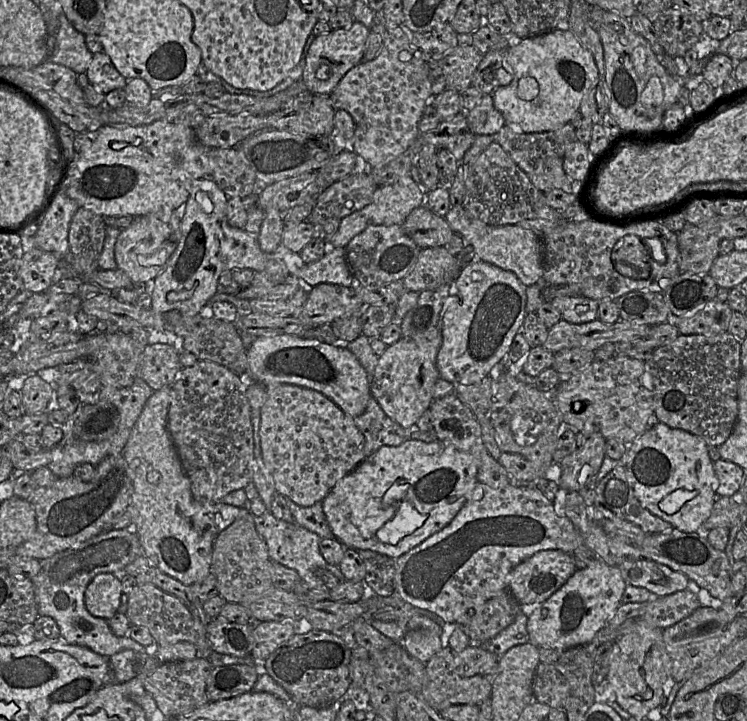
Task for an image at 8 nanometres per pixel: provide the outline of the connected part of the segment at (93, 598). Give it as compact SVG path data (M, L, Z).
M111 573L98 574L85 590L85 608L91 615L108 620L118 611L122 593L118 577Z

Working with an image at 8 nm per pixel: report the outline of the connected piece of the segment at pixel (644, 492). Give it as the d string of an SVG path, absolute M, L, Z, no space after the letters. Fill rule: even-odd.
M657 422L626 451L626 477L640 505L684 532L696 532L710 516L718 478L705 441L685 430Z

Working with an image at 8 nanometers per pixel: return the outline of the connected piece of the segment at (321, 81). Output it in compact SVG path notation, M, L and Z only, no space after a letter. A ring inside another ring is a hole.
M354 21L349 28L317 36L308 51L300 82L311 93L329 96L343 76L363 61L370 28Z

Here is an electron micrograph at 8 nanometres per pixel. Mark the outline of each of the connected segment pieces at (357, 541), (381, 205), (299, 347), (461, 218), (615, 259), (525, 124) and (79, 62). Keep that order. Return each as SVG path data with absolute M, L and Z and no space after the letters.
M407 439L398 446L382 446L375 453L367 456L352 471L341 478L322 500L323 511L335 538L339 540L346 548L353 548L356 550L372 550L396 559L451 522L465 503L469 491L471 491L473 485L477 482L476 475L476 460L470 454L458 450L454 445L444 443L439 440L427 443L415 439Z
M410 174L398 178L391 184L380 186L365 207L341 219L337 232L329 242L329 247L345 248L353 237L369 225L402 225L407 216L414 209L424 205L425 201L426 192Z
M290 334L256 338L247 349L247 376L264 386L291 384L316 390L352 418L364 413L371 397L369 377L345 345L334 346Z
M461 205L451 206L444 218L452 231L473 247L477 260L513 272L525 287L542 281L543 249L538 232L518 225L487 225L472 217Z
M636 235L619 239L611 251L611 260L615 270L624 277L639 280L650 275L648 248Z
M565 26L557 28L555 30L546 32L544 34L524 38L522 40L513 40L512 44L506 49L506 54L504 57L504 67L505 71L509 72L511 75L511 81L507 85L498 87L493 93L493 103L495 108L503 115L506 125L510 125L523 133L540 133L548 132L560 128L561 126L569 123L573 115L579 111L580 105L584 97L591 91L591 89L598 82L598 69L594 60L592 53L584 47L577 37Z
M65 13L59 15L59 23L56 44L47 59L68 67L77 74L86 72L93 54L86 46L85 35L73 27Z

